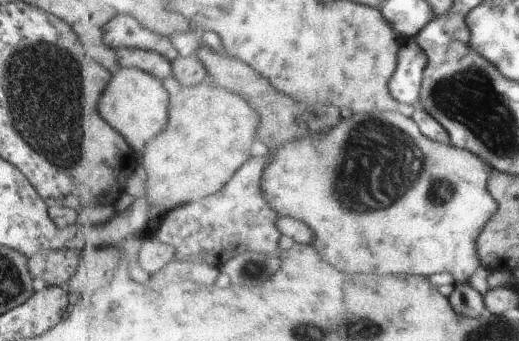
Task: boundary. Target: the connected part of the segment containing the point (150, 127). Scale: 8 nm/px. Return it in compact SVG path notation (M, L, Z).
M110 64L110 70L112 77L102 95L100 113L111 127L115 127L127 139L133 149L143 151L145 145L167 125L169 93L159 78L141 69Z

